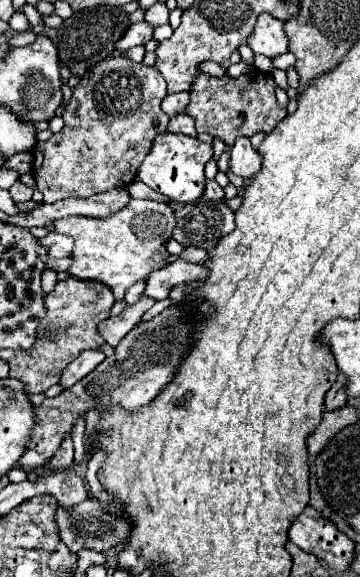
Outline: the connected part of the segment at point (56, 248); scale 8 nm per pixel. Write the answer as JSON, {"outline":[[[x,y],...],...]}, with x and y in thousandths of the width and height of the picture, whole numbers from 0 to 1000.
{"outline":[[[136,404],[131,411],[108,414],[108,425],[119,432],[131,432],[136,445],[192,445],[203,418],[197,418],[197,411],[175,411],[164,404]]]}

